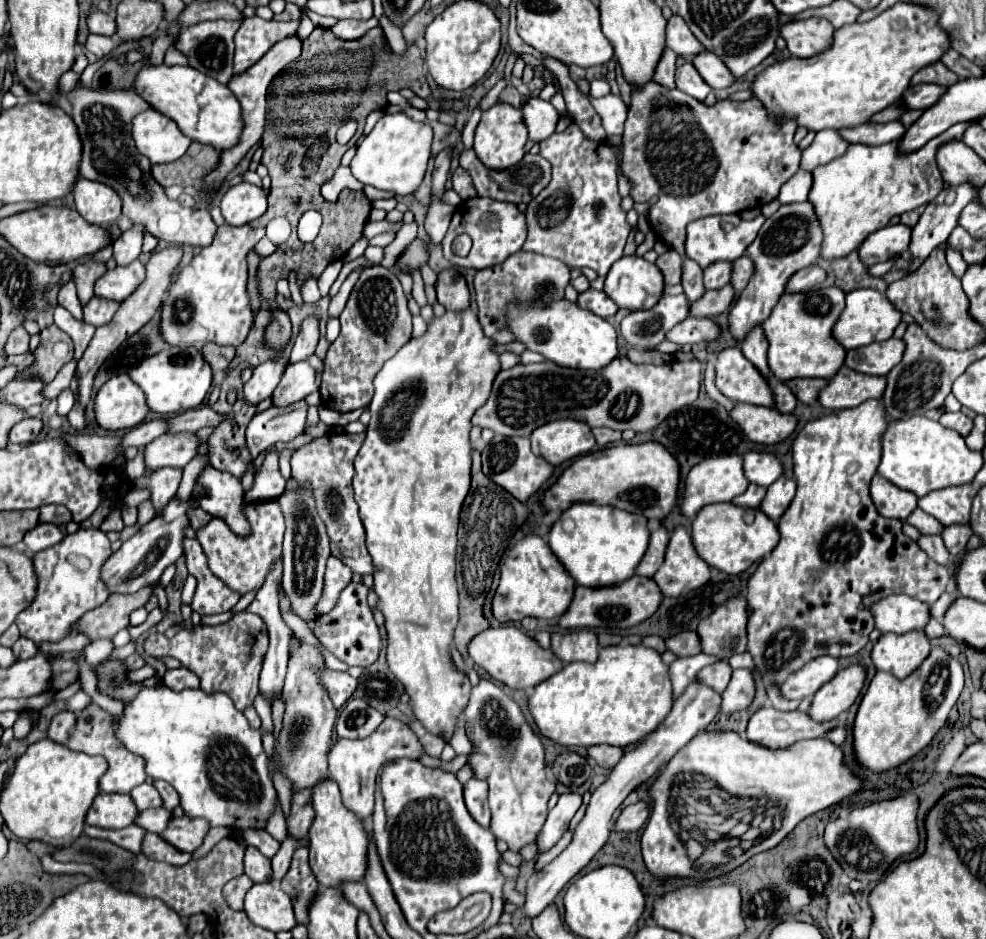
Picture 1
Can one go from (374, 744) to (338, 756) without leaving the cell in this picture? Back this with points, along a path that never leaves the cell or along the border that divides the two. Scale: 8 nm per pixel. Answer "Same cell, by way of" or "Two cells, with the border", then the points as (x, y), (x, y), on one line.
Same cell, by way of (374, 759), (351, 762)

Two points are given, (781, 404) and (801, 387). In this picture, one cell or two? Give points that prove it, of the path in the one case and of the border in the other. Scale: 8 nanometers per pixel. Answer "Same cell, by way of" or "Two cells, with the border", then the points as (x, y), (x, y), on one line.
Two cells, with the border (786, 383), (786, 386), (790, 388), (792, 394), (796, 396), (799, 402)

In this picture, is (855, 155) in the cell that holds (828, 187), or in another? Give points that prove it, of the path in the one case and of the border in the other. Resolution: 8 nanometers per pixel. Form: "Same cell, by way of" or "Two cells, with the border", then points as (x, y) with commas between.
Same cell, by way of (851, 181)

